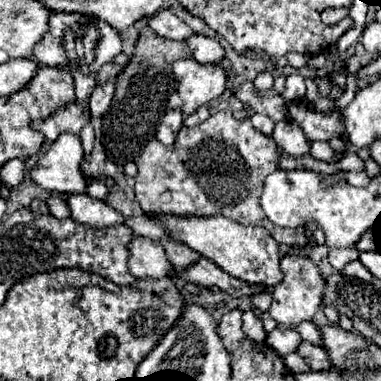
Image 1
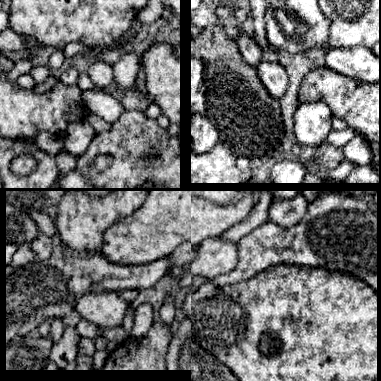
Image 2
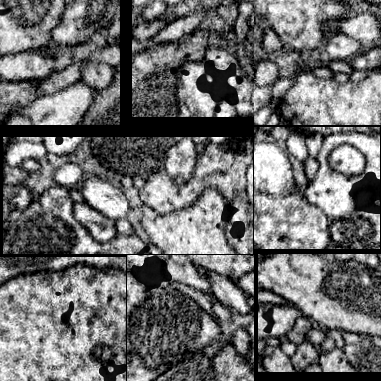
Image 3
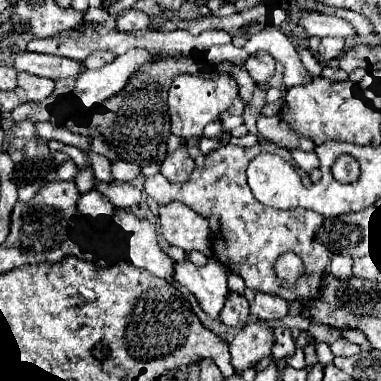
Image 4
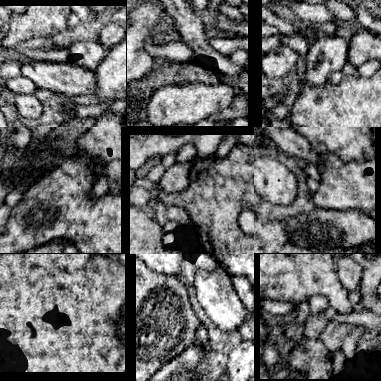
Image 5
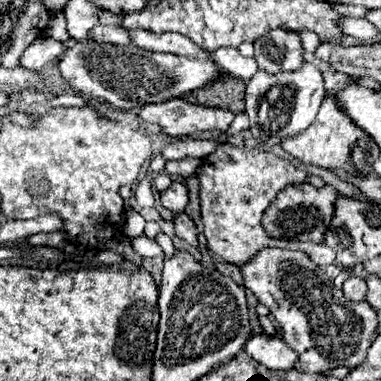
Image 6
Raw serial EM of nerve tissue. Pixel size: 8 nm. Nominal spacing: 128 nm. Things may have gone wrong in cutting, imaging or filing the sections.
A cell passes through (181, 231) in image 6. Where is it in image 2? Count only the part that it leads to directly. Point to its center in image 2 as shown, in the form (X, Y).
(204, 136)

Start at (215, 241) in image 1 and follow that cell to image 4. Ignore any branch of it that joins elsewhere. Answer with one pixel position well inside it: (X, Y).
(180, 226)

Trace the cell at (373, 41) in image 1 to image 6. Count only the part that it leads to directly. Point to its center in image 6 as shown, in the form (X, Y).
(278, 106)

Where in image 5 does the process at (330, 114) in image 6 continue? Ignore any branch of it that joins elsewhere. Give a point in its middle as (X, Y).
(353, 120)

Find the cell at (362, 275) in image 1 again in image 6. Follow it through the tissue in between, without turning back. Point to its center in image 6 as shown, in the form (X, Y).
(362, 227)

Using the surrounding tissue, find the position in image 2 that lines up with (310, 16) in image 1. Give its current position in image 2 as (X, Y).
(61, 12)

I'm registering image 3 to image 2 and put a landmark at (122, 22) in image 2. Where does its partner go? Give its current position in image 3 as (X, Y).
(250, 16)

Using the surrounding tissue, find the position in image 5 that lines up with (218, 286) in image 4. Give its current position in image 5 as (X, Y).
(224, 284)

